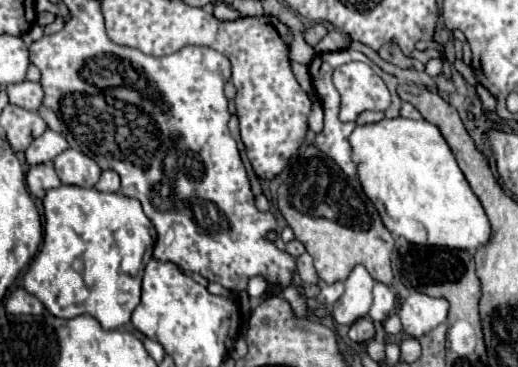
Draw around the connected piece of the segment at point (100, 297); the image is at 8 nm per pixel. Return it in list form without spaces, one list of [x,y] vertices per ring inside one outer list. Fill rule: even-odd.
[[[67,186],[53,188],[43,198],[45,208],[45,238],[39,254],[31,262],[23,276],[23,286],[29,294],[35,294],[45,308],[57,318],[75,318],[81,314],[93,316],[105,330],[115,330],[131,320],[131,312],[139,304],[141,276],[145,256],[155,244],[155,228],[143,214],[141,204],[135,198],[123,194],[105,194],[95,188]]]

